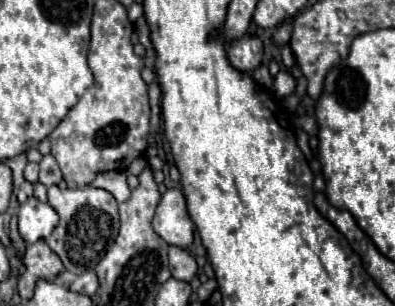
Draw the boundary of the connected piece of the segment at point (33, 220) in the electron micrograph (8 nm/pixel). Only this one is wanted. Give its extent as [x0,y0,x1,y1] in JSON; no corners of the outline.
[17,198,59,244]

